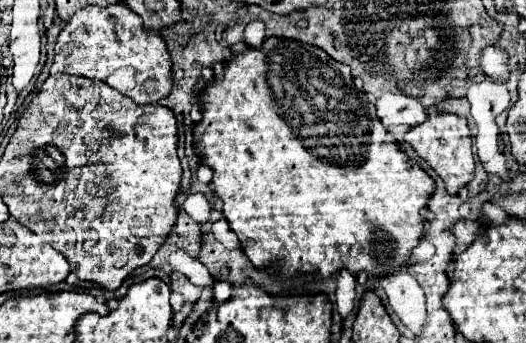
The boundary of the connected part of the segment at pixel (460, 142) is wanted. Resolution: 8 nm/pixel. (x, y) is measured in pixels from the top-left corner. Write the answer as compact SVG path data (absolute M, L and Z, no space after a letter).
M440 113L440 115L428 115L428 119L416 127L412 127L404 141L414 147L414 151L440 175L440 179L446 183L446 191L450 195L458 193L460 187L468 185L468 181L474 175L474 159L472 159L472 141L470 141L470 129L466 125L464 117L452 115L452 113Z

